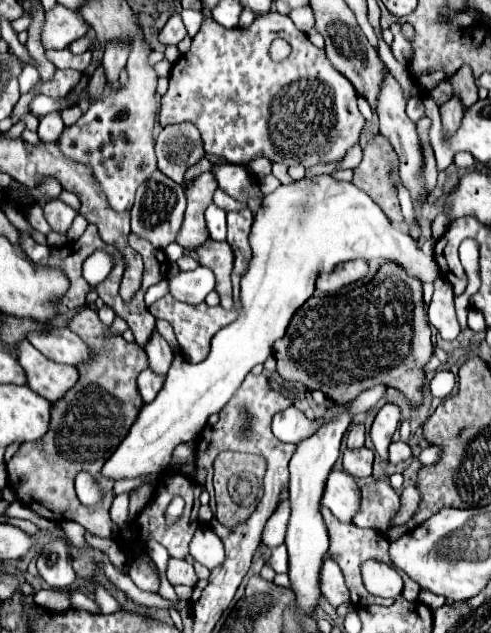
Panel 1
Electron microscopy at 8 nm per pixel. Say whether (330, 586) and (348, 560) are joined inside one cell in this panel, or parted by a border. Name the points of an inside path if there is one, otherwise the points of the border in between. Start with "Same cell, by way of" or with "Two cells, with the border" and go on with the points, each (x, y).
Two cells, with the border (326, 558), (333, 559), (333, 561), (336, 561), (338, 563), (338, 566), (341, 568), (347, 589), (350, 593), (350, 603)

